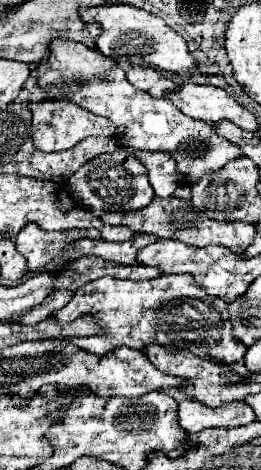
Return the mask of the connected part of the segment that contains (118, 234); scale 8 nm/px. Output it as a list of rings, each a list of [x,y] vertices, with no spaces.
[[[99,223],[99,231],[103,233],[105,241],[125,241],[125,239],[133,237],[133,233],[129,233],[129,229],[111,227],[111,225],[105,225],[105,223]]]

